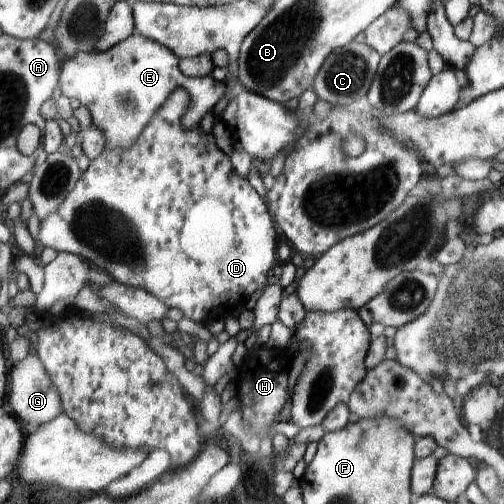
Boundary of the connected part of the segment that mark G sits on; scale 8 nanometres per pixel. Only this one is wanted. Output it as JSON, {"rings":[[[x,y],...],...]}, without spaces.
{"rings":[[[34,349],[23,361],[12,367],[9,402],[13,413],[18,418],[25,420],[26,424],[30,424],[30,422],[37,422],[39,425],[50,423],[65,412],[62,395],[54,384],[44,361]]]}

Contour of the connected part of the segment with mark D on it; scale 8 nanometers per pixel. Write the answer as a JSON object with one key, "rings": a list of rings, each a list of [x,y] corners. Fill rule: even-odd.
{"rings":[[[180,89],[168,99],[168,102],[159,111],[143,136],[134,147],[127,151],[114,152],[106,149],[105,153],[94,162],[85,164],[84,173],[76,188],[65,200],[61,209],[40,224],[40,233],[36,239],[38,248],[52,247],[58,251],[66,251],[77,254],[85,259],[94,268],[108,272],[120,283],[136,288],[145,288],[148,292],[163,300],[168,308],[180,308],[186,314],[186,318],[192,319],[203,325],[214,320],[226,320],[228,317],[238,314],[242,306],[248,306],[251,294],[266,288],[272,279],[268,276],[268,270],[276,264],[276,230],[274,222],[266,210],[264,200],[256,194],[256,190],[246,182],[244,178],[232,168],[232,156],[225,154],[218,146],[216,136],[213,133],[204,134],[198,129],[184,128],[184,114],[192,108],[192,95],[186,89]]]}

